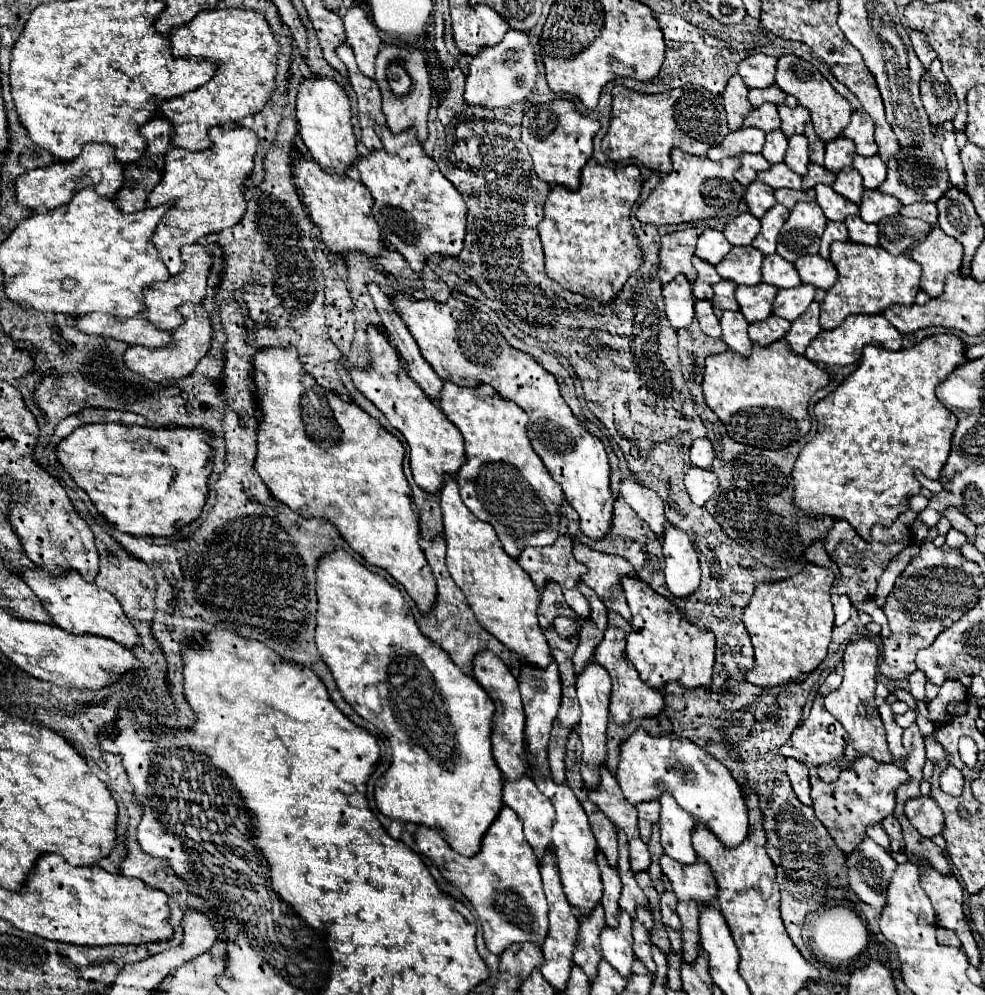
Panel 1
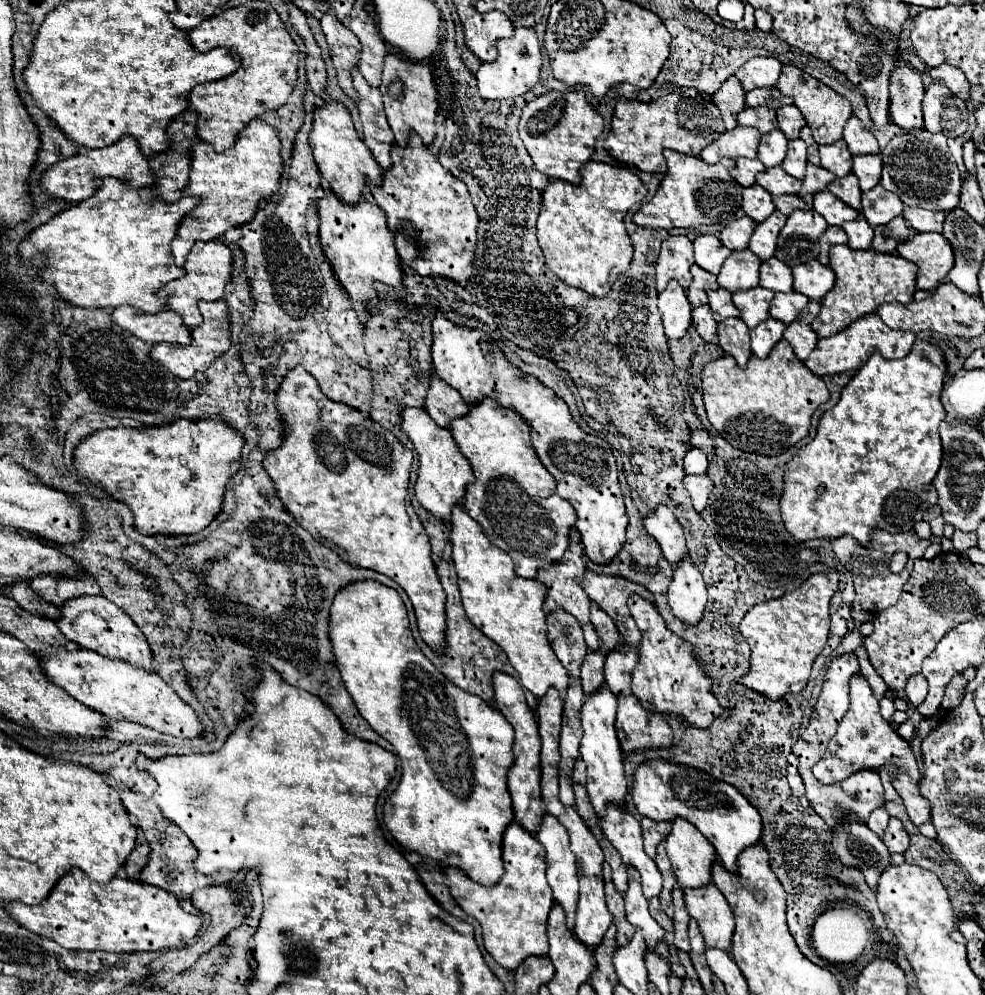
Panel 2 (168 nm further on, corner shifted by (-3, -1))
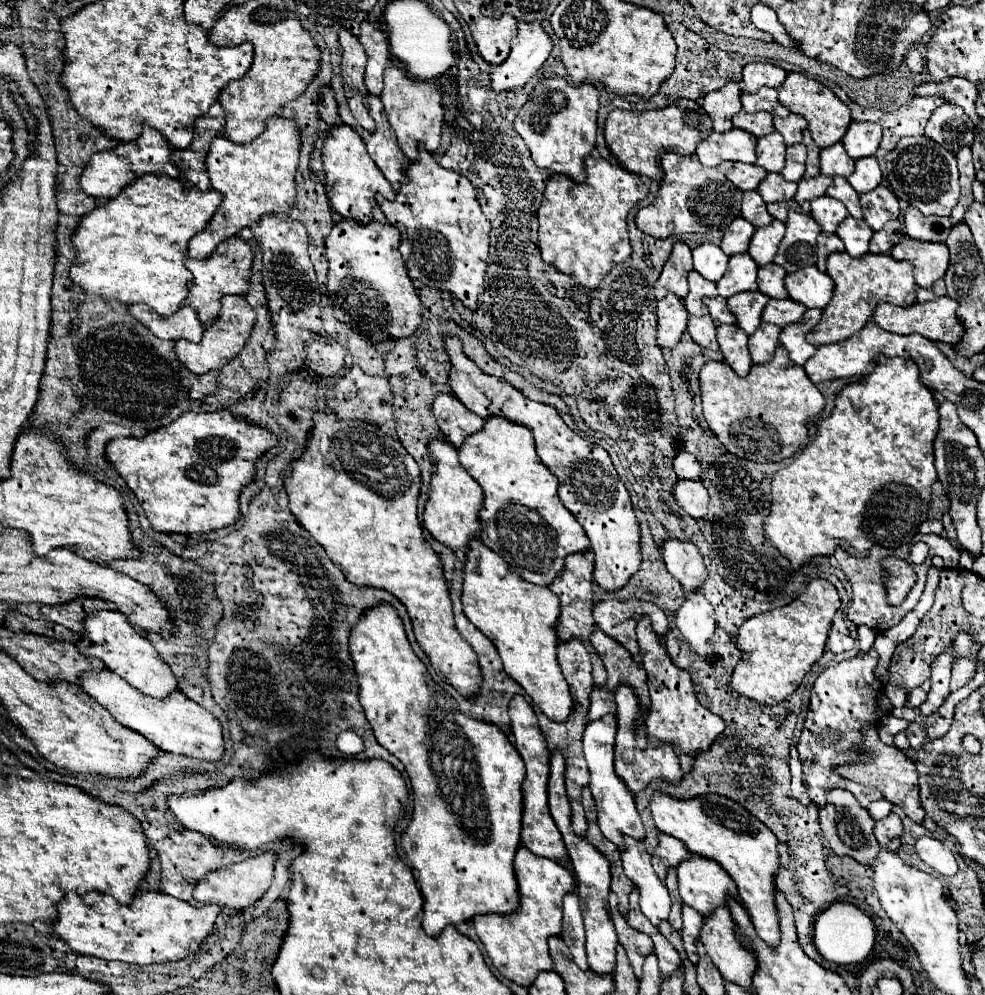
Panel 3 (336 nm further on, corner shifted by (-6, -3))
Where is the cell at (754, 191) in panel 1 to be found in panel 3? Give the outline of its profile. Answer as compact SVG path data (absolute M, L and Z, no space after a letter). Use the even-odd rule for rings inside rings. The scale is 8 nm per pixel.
M744 192L742 194L742 218L748 220L752 226L762 228L768 226L774 218L766 212L766 204L758 192Z

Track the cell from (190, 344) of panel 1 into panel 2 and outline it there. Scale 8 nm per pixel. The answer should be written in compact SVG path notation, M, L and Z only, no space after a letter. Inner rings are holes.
M225 300L215 302L199 302L199 310L203 314L203 322L191 330L191 344L187 346L171 346L171 344L155 344L151 348L151 358L161 364L165 370L169 370L177 378L191 378L199 370L207 370L211 362L223 354L231 344L229 334L229 316L227 316L227 304Z

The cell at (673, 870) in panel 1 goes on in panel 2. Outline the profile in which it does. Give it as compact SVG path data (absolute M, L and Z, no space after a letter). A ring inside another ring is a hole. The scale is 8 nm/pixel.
M709 882L697 890L683 890L687 912L699 922L705 946L729 950L733 936L733 912L721 890Z

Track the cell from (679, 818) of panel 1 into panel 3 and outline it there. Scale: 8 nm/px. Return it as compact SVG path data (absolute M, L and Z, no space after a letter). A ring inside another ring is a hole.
M692 856L678 866L680 896L686 906L702 916L710 916L716 908L726 906L728 896L738 900L734 880L714 860Z

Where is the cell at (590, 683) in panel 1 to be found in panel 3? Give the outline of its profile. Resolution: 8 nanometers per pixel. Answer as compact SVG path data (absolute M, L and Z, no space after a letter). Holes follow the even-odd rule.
M606 714L600 720L594 720L586 726L584 730L584 754L586 754L586 762L590 768L590 790L592 796L596 800L596 810L598 810L598 826L602 830L602 834L614 842L620 850L624 850L624 840L622 836L632 836L634 840L644 840L646 832L640 820L640 814L636 810L634 804L634 796L630 792L626 792L626 784L622 780L618 780L616 772L614 772L614 736L616 736L616 716Z

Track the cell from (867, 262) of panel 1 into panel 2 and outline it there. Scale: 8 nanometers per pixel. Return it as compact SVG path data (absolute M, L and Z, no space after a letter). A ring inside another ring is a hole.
M833 246L829 252L829 266L837 276L833 290L823 298L821 314L815 318L813 328L819 336L833 336L847 328L853 320L867 312L877 312L885 302L909 304L917 290L917 266L895 254L879 254L875 250L853 250L849 246Z

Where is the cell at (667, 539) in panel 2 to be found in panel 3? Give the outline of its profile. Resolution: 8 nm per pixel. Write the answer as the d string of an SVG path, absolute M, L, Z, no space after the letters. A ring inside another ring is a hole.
M670 538L662 548L662 558L666 562L666 570L682 584L686 592L702 588L708 568L694 544L684 544L676 538Z

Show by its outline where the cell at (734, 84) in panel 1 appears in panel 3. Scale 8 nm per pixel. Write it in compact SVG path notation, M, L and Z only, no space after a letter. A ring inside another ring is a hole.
M730 82L724 88L710 92L700 100L700 106L706 114L710 114L714 132L728 132L732 128L730 118L742 110L740 86L736 82Z

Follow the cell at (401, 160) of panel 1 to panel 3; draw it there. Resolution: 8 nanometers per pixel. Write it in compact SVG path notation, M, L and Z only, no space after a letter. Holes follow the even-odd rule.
M422 144L420 158L418 162L410 162L406 176L410 180L400 186L396 200L388 202L386 198L378 198L378 206L388 222L402 234L400 254L408 266L410 278L424 286L446 290L466 308L476 310L478 296L484 292L486 268L490 264L490 222L482 214L474 186L466 176L442 168Z

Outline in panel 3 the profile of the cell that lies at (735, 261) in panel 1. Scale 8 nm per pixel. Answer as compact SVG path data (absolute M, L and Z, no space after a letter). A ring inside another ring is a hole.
M736 254L728 262L728 270L724 276L716 282L718 294L722 298L730 298L740 292L756 290L756 262L748 254Z

